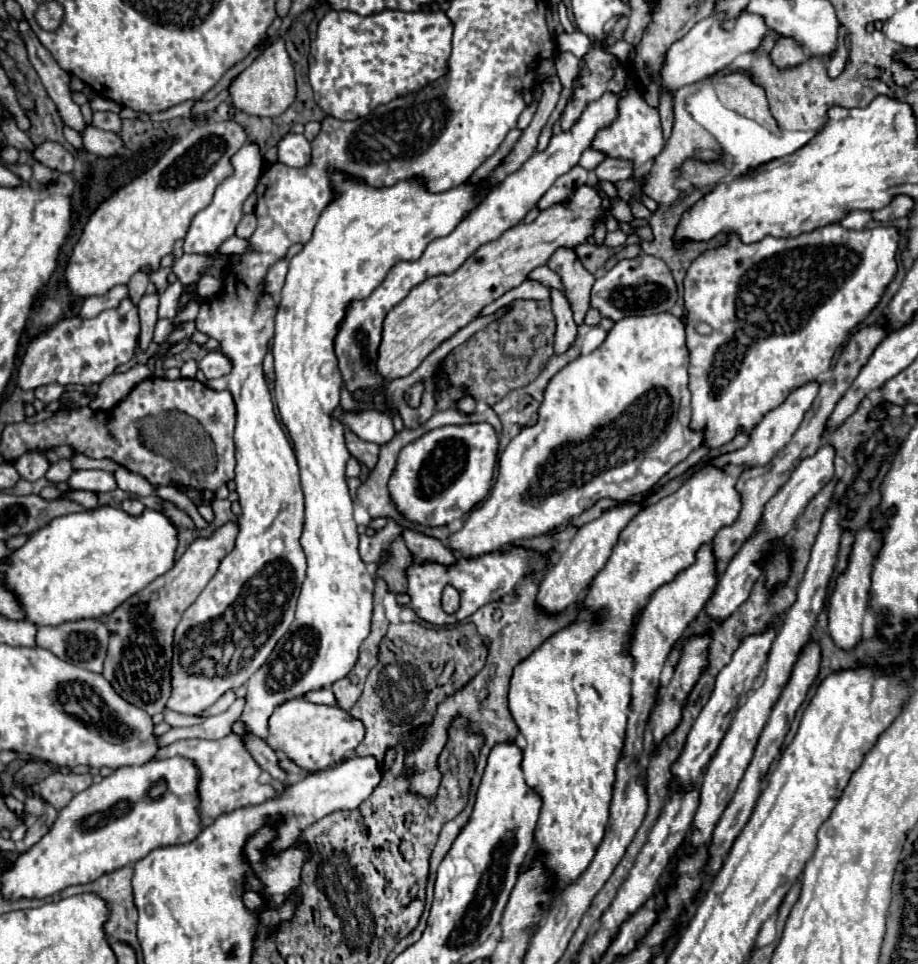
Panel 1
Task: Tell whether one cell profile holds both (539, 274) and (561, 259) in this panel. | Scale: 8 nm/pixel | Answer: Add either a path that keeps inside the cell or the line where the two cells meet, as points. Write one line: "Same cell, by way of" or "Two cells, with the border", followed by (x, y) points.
Two cells, with the border (546, 265), (547, 267), (549, 267), (549, 269), (551, 269), (551, 271), (554, 271), (555, 273), (558, 273), (561, 276), (564, 285), (563, 291)

